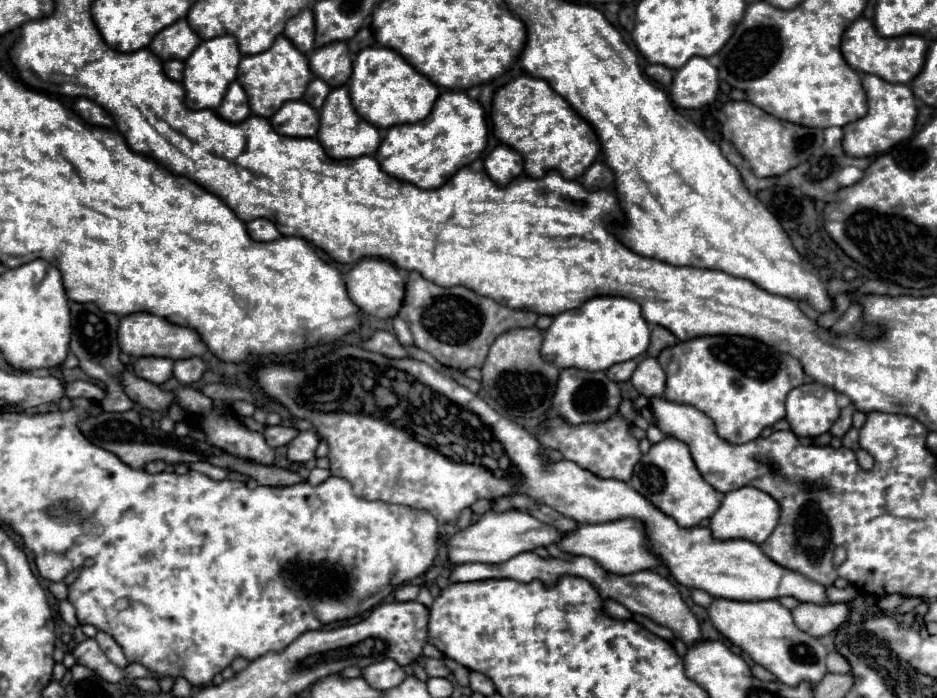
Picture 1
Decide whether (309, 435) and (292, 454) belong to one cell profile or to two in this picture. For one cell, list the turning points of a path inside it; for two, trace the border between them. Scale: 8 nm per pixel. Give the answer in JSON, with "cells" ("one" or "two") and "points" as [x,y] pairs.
{"cells":"one","points":[[303,450]]}

